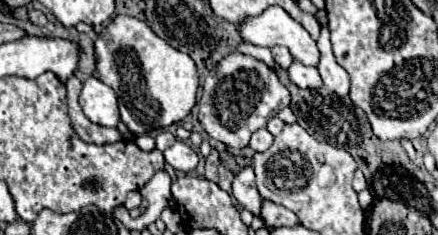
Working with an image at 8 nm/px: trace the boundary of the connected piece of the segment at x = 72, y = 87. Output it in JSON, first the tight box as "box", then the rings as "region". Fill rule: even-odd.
{"box":[66,76,122,144],"region":[[[72,76],[66,80],[66,92],[68,92],[68,112],[72,118],[72,126],[76,134],[90,144],[110,144],[122,140],[122,134],[116,128],[104,128],[98,124],[92,124],[84,114],[82,108],[78,106],[78,90],[82,88],[82,82]]]}

